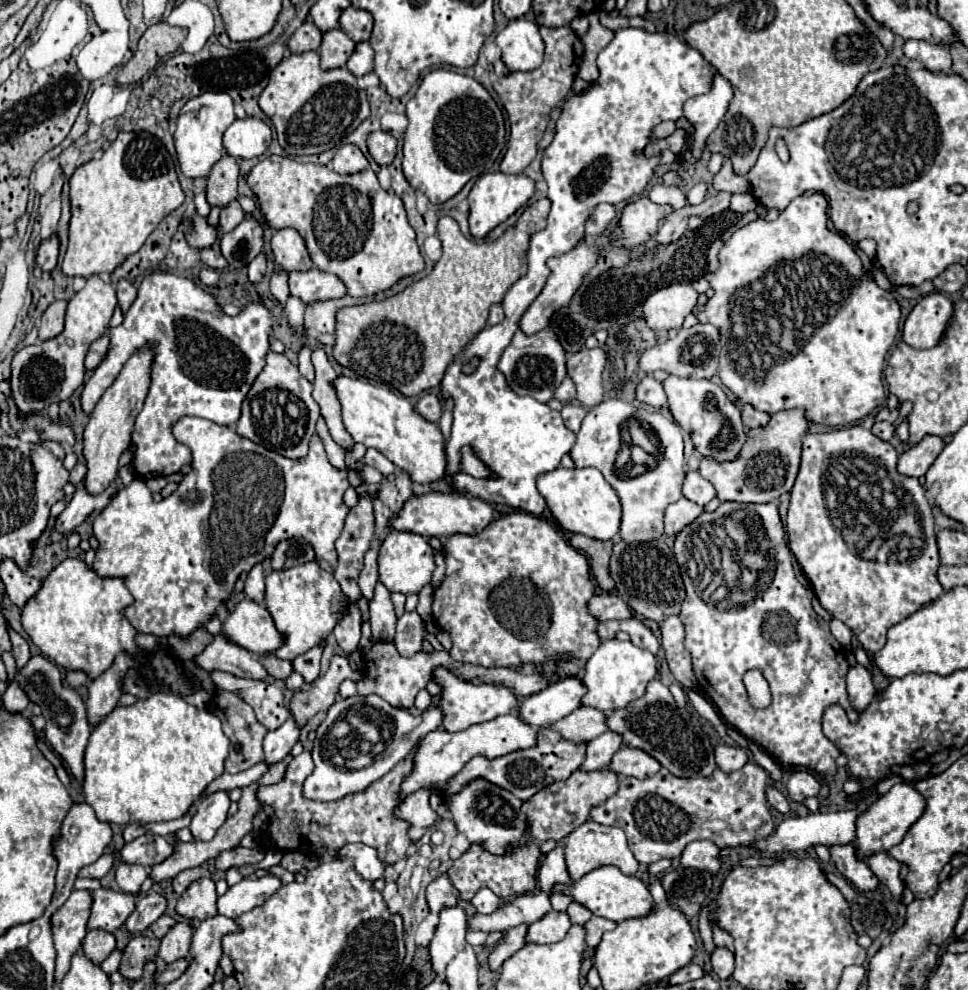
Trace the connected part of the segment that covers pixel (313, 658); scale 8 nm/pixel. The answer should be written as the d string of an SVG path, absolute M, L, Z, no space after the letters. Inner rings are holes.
M322 645L320 647L314 647L302 655L298 655L294 661L292 661L292 667L296 673L300 673L304 677L304 685L312 683L318 673L320 673L320 657L322 657Z

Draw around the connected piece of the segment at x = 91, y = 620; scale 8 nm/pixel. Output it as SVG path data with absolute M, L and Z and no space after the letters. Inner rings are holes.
M64 559L42 581L38 593L30 597L22 609L22 627L40 647L42 655L56 665L74 671L82 669L96 679L104 673L118 653L144 651L136 647L136 629L122 615L122 609L132 603L132 595L120 579L102 579L86 567L82 559Z

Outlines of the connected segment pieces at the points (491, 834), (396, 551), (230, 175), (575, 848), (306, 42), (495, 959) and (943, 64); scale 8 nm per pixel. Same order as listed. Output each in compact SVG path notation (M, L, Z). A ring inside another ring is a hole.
M474 779L466 783L454 797L448 797L452 821L456 823L456 829L468 837L470 843L482 843L490 853L502 855L506 853L506 845L524 845L526 843L526 817L520 811L522 801L514 797L510 791L486 781L486 779Z
M394 531L390 533L380 547L380 557L378 557L378 575L380 581L392 591L392 593L418 593L424 585L430 583L432 571L436 569L434 563L434 551L428 543L426 537L418 533L406 533L406 531Z
M222 157L208 175L206 185L208 203L216 207L226 207L238 195L236 185L238 185L238 159Z
M588 819L584 825L574 829L566 837L566 865L568 865L568 873L570 873L572 881L582 879L586 873L590 873L602 865L614 865L626 875L634 875L638 869L638 861L634 859L632 851L628 849L626 833L618 827L606 827L606 825L594 823L592 819Z
M306 19L300 29L290 37L288 49L290 53L306 53L306 51L316 51L320 47L322 33L316 29L312 19Z
M516 925L516 927L512 927L512 929L508 929L508 931L504 933L502 941L492 949L492 953L490 953L490 957L488 957L488 967L490 967L490 971L498 971L498 969L502 967L502 963L504 963L510 955L514 955L518 949L524 947L524 943L526 943L526 931L528 931L526 925Z
M908 39L904 43L904 55L908 59L920 61L928 71L934 71L934 73L948 73L952 67L950 51L942 45L932 45L926 41Z

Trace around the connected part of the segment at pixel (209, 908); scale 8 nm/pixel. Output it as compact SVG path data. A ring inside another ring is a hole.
M198 879L194 881L178 899L176 911L186 919L204 921L214 917L216 911L216 887L212 879Z

